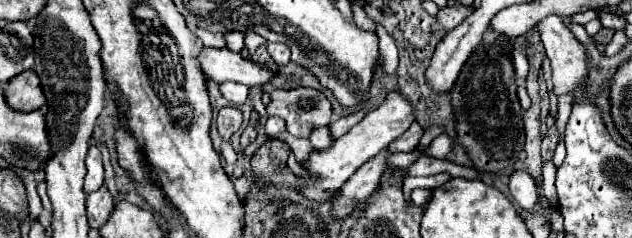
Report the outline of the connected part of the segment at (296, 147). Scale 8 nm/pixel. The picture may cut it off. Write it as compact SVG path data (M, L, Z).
M284 131L283 133L275 135L272 138L286 142L299 163L305 161L309 157L309 154L311 154L314 150L314 147L310 143L309 139L293 137L293 135L291 135L288 131Z

